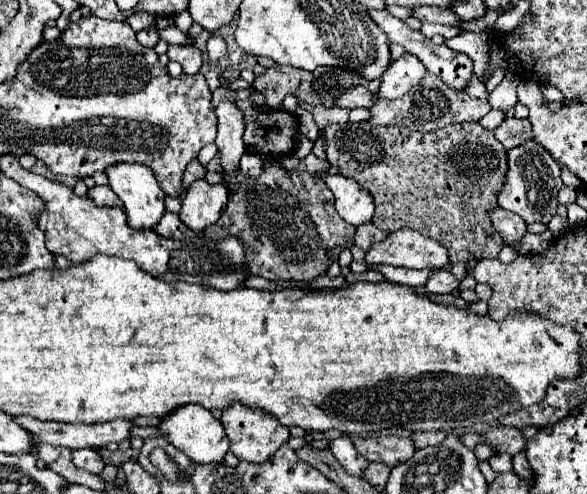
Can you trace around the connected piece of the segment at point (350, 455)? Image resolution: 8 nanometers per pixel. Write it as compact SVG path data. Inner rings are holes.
M338 435L338 437L330 439L328 449L334 453L336 461L338 461L346 471L350 471L350 473L356 475L356 477L362 477L362 471L366 469L368 459L364 459L362 455L358 455L358 451L354 449L350 437Z

